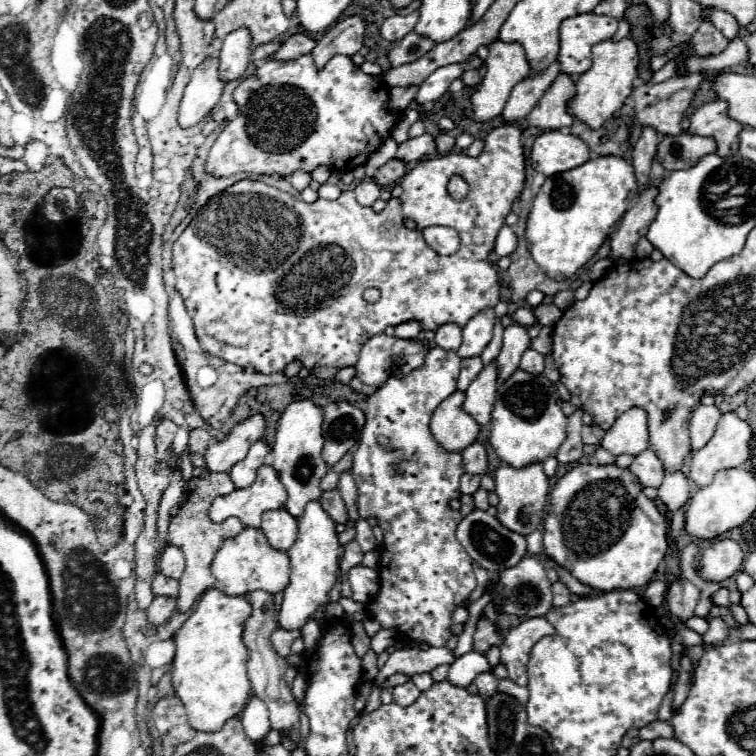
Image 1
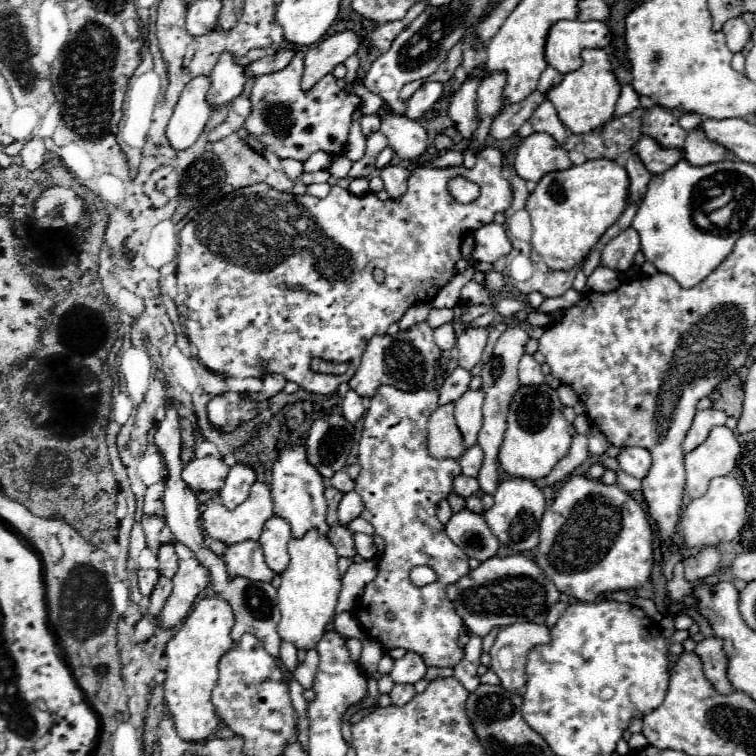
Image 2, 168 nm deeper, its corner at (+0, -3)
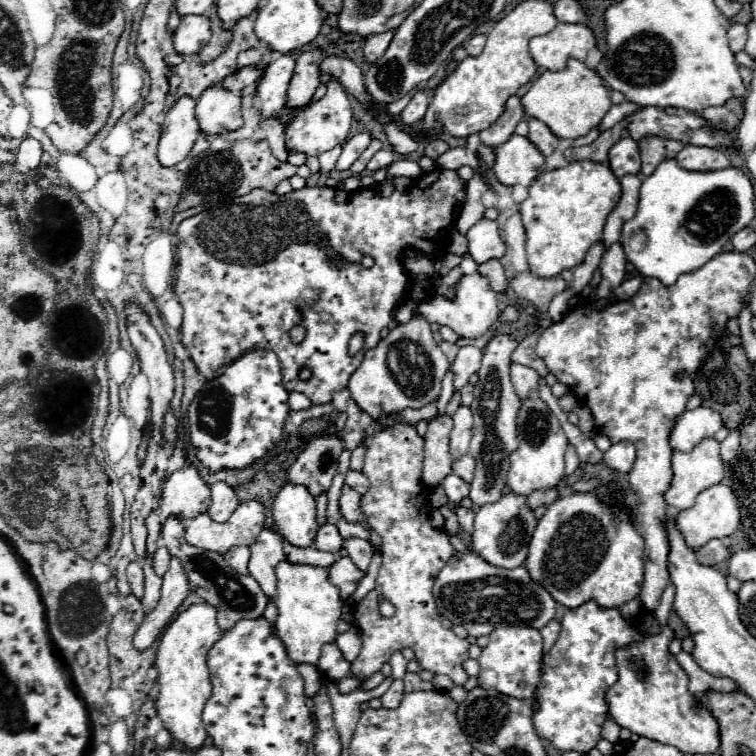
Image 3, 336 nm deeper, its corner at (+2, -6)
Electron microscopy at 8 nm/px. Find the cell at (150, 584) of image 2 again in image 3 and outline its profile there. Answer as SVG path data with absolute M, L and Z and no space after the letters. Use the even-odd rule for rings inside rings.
M135 561L127 567L127 579L129 579L129 585L133 589L133 595L137 599L141 599L143 597L143 569L141 569L139 561Z

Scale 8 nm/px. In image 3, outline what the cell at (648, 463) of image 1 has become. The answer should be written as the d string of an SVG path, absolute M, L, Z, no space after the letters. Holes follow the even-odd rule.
M621 441L617 445L611 445L611 449L603 455L603 461L619 471L619 473L629 473L633 463L635 463L635 447L629 441Z

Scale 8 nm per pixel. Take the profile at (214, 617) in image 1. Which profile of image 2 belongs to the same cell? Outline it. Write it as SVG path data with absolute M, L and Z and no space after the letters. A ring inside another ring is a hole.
M217 596L203 598L165 646L165 704L169 708L169 716L173 718L175 730L183 740L203 740L219 728L219 718L211 704L211 690L219 678L219 658L235 646L229 636L233 624L235 616L225 600Z

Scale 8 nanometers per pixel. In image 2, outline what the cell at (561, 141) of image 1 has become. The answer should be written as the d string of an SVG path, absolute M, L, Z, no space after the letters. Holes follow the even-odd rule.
M537 132L521 140L513 160L515 172L523 180L533 180L533 182L539 182L547 172L565 170L571 164L573 162L569 160L567 150L563 150L551 136Z

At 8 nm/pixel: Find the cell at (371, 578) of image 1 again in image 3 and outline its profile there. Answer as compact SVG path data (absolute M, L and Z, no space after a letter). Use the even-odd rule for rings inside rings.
M341 557L341 559L337 559L337 561L329 567L329 581L339 587L343 601L347 601L347 599L353 595L353 591L357 589L359 581L361 581L365 575L367 575L367 573L361 571L349 557Z

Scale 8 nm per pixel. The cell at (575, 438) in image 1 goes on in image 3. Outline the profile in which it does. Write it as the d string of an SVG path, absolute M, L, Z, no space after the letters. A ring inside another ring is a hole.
M557 487L545 489L545 491L533 491L529 495L529 507L537 509L539 505L551 505L557 499Z

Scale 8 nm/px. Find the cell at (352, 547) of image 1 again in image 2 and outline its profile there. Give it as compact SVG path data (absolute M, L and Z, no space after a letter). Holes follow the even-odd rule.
M341 524L331 526L331 528L329 528L329 532L327 532L327 540L335 546L335 550L337 550L337 554L339 554L339 556L345 556L345 558L355 556L353 534L351 534L345 526L341 526Z

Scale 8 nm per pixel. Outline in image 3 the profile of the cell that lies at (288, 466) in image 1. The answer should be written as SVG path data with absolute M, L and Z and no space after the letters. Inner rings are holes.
M287 481L271 507L271 517L291 545L309 547L319 531L317 523L317 503L305 485L295 485Z

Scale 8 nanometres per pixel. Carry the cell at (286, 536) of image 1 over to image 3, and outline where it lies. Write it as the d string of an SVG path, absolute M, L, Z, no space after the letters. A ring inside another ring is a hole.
M263 527L257 541L251 545L249 573L261 583L261 589L271 599L277 593L275 567L283 557L285 557L285 553L283 553L283 537L275 529Z

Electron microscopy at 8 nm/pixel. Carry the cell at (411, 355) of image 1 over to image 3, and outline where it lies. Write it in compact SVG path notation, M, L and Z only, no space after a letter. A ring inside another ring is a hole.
M415 315L411 321L391 329L391 333L381 339L375 349L365 351L365 357L359 369L351 375L347 389L351 399L371 417L397 413L407 407L421 409L439 397L441 379L447 369L449 361L435 343L429 321L423 315Z

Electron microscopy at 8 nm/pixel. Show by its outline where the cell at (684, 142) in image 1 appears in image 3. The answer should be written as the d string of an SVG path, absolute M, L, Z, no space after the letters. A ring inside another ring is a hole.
M623 137L619 143L615 143L609 151L609 167L617 177L623 177L627 173L641 173L641 153L637 141Z

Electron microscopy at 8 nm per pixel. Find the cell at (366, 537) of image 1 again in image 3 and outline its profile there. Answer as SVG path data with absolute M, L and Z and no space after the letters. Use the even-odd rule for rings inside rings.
M351 537L351 539L345 541L345 549L359 569L365 571L369 567L369 563L373 559L373 547L371 547L369 541L359 539L359 537Z

